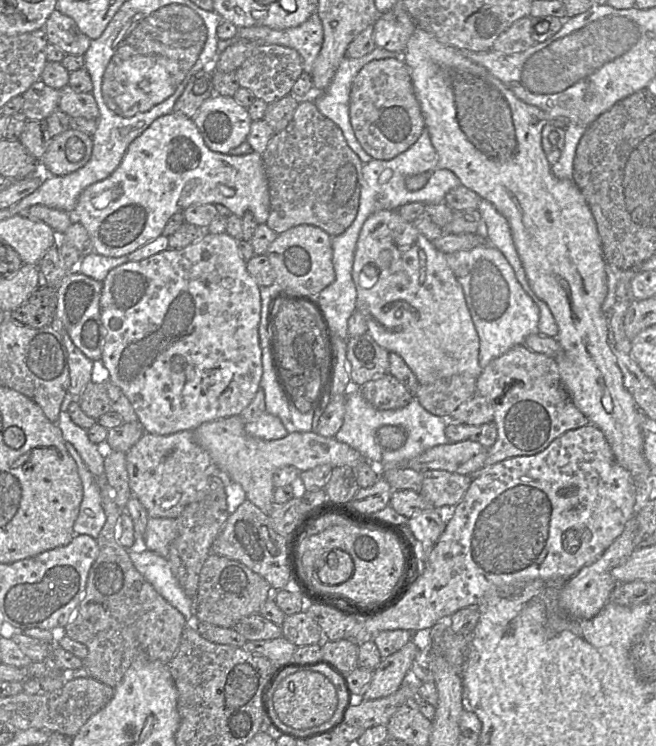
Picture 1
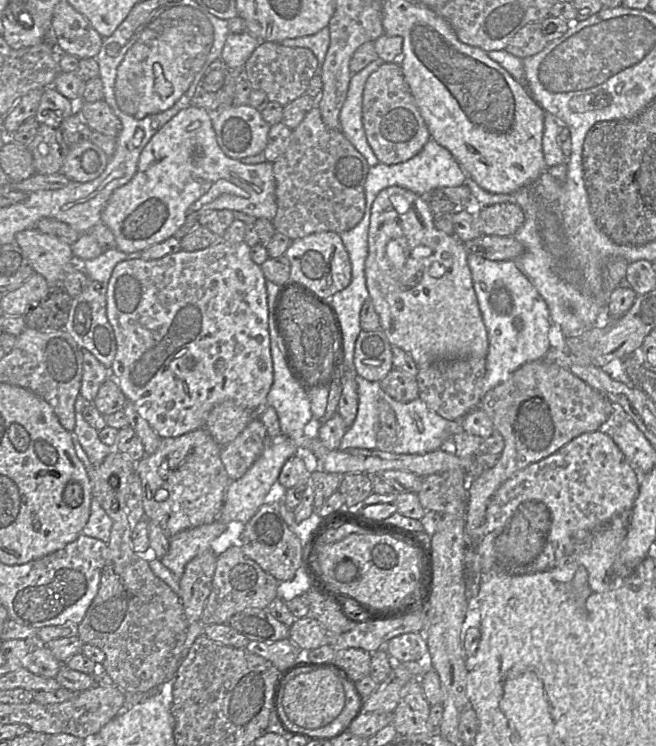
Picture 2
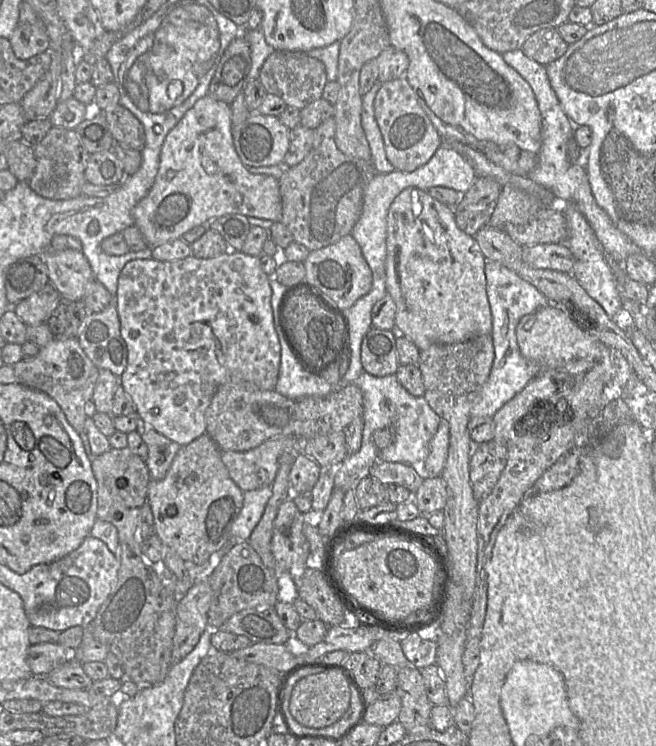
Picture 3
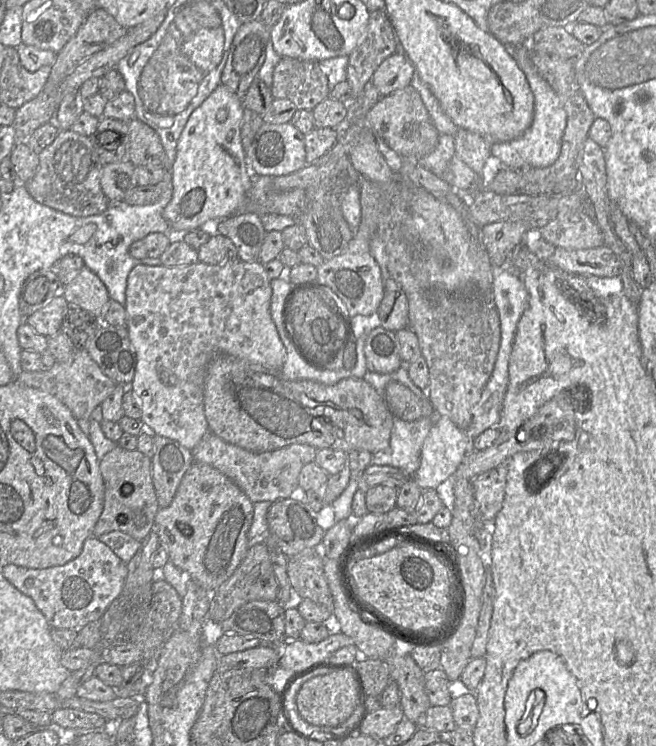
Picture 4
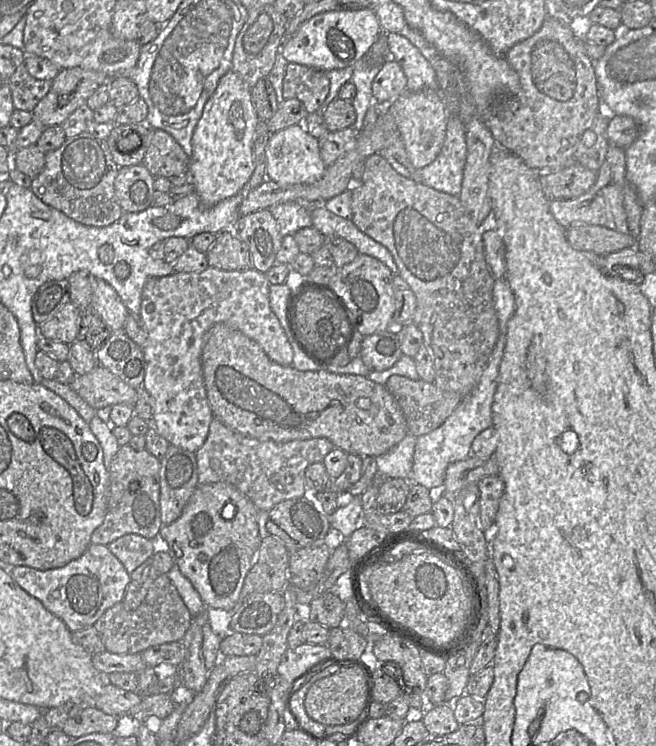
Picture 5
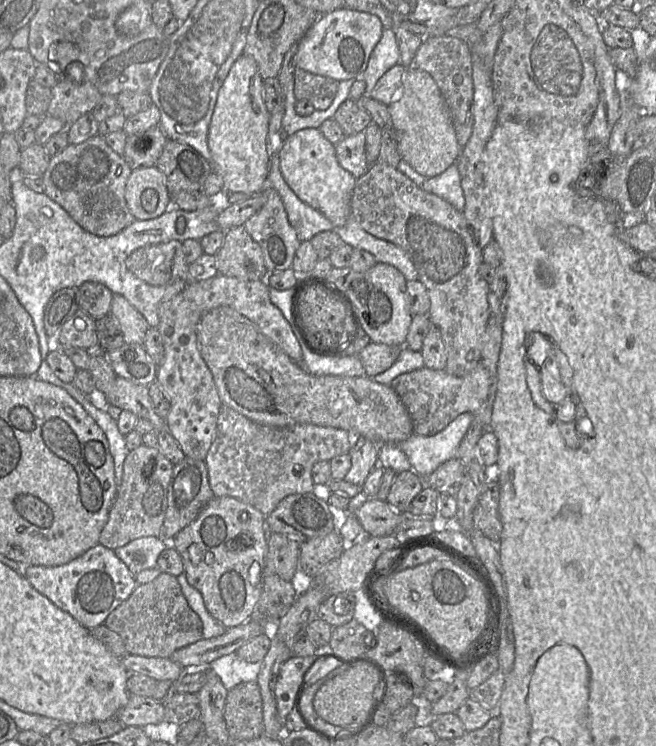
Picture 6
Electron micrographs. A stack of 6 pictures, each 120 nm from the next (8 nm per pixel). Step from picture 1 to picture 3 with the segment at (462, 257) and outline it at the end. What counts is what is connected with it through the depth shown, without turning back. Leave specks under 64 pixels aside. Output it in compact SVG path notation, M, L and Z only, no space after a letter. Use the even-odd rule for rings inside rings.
M486 261L485 276L487 297L492 313L491 335L495 357L489 377L474 401L471 417L489 421L498 410L541 372L538 364L526 359L520 353L516 339L516 326L522 316L532 313L550 302L535 286L497 262Z

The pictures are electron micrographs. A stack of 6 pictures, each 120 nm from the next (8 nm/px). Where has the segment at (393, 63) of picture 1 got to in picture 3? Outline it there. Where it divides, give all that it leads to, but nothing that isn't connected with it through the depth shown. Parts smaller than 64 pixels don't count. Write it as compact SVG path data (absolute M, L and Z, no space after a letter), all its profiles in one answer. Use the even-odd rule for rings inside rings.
M405 77L381 85L374 100L374 115L381 131L387 159L395 170L411 172L427 163L442 146L442 137L422 109Z

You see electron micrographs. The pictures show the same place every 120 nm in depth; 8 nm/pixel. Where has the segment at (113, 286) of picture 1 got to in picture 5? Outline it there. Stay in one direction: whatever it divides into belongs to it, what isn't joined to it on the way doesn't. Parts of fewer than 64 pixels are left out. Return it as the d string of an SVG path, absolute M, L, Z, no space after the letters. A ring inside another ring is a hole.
M208 266L208 268L206 268L202 272L189 272L189 273L174 272L167 276L152 277L145 283L142 291L142 301L141 301L141 308L139 313L140 319L142 320L147 332L147 340L145 344L141 347L146 362L146 371L145 371L145 376L144 376L144 381L142 386L152 396L155 403L154 415L152 417L151 425L170 444L179 446L187 451L195 453L204 444L209 432L210 423L214 419L214 414L212 412L212 409L207 399L206 389L204 385L203 371L202 371L203 338L205 333L214 324L223 322L241 331L247 337L257 342L260 345L260 347L263 349L263 351L266 353L266 355L274 362L282 366L289 366L292 364L293 357L294 357L293 348L278 318L271 310L269 304L269 286L270 283L268 282L265 273L257 271L254 268L250 268L243 271L225 271L210 266Z

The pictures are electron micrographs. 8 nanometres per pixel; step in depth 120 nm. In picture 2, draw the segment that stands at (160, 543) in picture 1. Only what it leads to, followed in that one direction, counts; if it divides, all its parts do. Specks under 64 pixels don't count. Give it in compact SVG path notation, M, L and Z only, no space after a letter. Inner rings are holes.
M216 520L178 532L170 537L167 554L161 559L177 580L180 580L185 567L194 557L210 550L211 543L226 529L226 524Z

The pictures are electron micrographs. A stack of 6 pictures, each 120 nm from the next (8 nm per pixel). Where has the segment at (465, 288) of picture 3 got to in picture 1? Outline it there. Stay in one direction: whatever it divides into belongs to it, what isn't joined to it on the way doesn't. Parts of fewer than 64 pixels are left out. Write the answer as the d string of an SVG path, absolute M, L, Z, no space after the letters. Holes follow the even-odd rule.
M382 210L369 216L364 223L357 241L352 267L352 278L357 291L356 310L366 318L368 333L389 353L400 355L415 374L419 384L428 385L442 378L454 375L470 375L478 378L482 369L479 365L480 339L468 309L462 286L448 266L446 254L439 251L412 222L404 220L395 210Z

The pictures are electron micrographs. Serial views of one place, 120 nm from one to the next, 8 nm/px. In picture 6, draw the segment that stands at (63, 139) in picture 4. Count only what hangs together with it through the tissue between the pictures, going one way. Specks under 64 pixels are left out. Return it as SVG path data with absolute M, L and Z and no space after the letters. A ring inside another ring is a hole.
M95 135L79 144L70 144L59 154L51 157L42 175L44 193L62 206L86 231L101 237L113 236L135 217L125 200L125 187L132 169L124 158L105 141Z

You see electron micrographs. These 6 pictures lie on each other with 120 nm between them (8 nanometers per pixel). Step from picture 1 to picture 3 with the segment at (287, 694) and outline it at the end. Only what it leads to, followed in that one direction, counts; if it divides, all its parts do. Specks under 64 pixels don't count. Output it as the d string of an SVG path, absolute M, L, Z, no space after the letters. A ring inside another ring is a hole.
M340 671L316 672L295 684L289 701L289 711L299 724L321 729L334 724L346 713L350 699L351 688Z

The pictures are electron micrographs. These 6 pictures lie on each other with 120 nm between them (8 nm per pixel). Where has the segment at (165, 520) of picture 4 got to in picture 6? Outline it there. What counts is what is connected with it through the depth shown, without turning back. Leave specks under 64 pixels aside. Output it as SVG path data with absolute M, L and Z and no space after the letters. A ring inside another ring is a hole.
M215 496L198 517L173 539L173 547L182 557L188 582L201 593L207 611L227 629L246 623L260 599L263 588L262 568L265 567L268 549L265 518L259 510L241 500ZM255 557L261 566L257 580L250 577Z

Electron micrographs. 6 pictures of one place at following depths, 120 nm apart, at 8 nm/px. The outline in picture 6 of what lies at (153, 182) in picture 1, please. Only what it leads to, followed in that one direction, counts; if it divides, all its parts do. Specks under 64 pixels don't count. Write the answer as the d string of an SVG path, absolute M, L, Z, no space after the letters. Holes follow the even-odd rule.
M241 55L218 91L207 139L214 172L222 177L227 192L243 192L251 196L267 187L271 167L267 152L271 115L264 103L263 84L256 61Z

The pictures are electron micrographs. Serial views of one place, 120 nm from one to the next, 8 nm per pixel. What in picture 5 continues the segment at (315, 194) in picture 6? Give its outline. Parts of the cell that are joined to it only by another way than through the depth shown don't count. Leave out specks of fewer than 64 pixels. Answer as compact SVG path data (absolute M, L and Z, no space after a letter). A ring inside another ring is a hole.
M292 125L271 134L266 146L267 178L282 185L309 183L324 173L318 139L305 131L302 125Z

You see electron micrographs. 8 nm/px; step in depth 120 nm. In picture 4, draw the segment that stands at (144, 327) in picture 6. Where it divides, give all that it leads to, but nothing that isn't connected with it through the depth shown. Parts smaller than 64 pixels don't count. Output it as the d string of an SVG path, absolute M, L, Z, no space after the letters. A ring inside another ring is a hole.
M86 266L62 287L61 294L68 303L78 305L95 317L102 317L110 300L104 283Z

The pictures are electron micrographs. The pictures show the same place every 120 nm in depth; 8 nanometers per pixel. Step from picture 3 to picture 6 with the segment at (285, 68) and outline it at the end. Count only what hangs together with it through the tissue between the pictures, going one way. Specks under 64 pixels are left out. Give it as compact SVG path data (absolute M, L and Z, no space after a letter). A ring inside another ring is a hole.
M296 68L294 71L294 96L297 100L308 100L315 110L326 110L333 102L338 82L333 78L317 75Z

